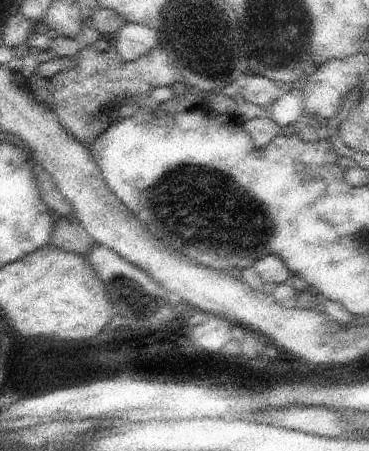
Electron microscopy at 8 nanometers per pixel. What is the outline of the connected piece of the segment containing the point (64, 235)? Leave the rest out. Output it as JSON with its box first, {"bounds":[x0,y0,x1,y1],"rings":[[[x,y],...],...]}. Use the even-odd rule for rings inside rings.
{"bounds":[50,215,94,257],"rings":[[[76,215],[72,217],[56,217],[54,219],[54,237],[50,245],[64,249],[68,253],[76,253],[86,257],[90,249],[94,247],[94,239],[84,231],[82,223],[78,221]]]}

